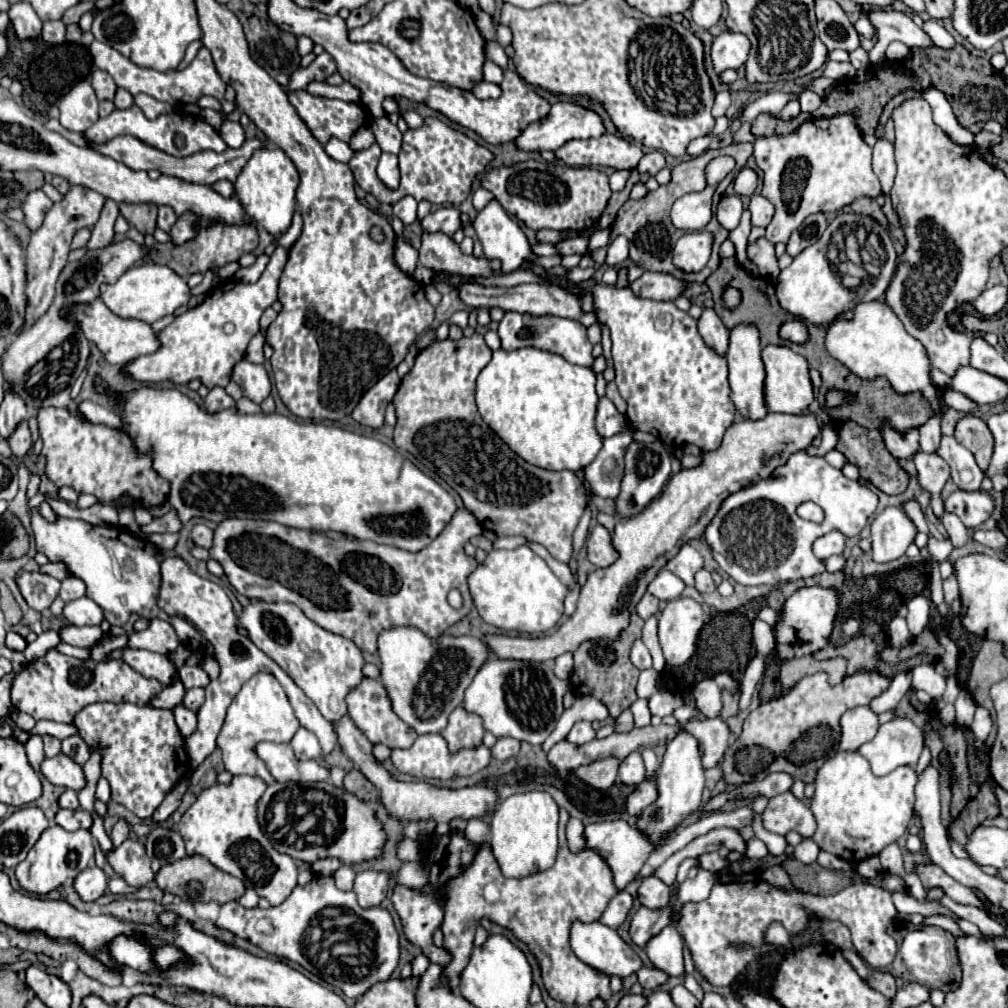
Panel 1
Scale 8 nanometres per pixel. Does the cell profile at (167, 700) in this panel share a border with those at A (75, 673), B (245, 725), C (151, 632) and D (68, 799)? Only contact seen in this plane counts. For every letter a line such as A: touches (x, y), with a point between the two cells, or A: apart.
A: touches (154, 695)
B: apart
C: apart
D: apart

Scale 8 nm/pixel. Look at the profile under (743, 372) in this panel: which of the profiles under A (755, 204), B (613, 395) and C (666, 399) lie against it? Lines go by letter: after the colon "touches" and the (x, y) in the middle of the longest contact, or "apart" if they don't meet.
A: apart
B: apart
C: touches (729, 386)

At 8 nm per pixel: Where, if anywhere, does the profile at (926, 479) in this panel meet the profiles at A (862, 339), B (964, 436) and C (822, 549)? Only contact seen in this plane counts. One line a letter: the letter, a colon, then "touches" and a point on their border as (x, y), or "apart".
A: touches (927, 452)
B: apart
C: apart

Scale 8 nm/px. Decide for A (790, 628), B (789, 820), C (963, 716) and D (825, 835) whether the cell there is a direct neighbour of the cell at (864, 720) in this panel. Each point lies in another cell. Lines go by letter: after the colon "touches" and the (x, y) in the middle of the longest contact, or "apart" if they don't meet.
A: apart
B: apart
C: apart
D: touches (847, 750)

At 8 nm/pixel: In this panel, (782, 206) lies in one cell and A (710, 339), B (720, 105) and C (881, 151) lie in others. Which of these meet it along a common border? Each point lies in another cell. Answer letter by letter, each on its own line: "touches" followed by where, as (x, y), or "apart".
A: apart
B: apart
C: touches (874, 171)

